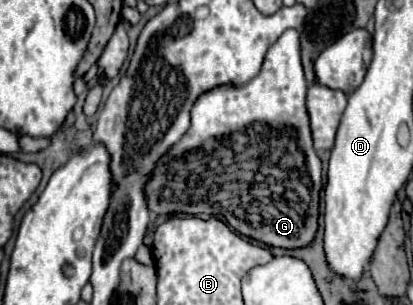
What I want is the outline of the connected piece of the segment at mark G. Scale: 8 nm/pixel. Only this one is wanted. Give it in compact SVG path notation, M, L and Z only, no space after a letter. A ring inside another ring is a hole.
M287 29L287 33L283 33L267 51L265 63L255 79L243 87L219 87L199 97L195 109L191 109L191 129L187 131L187 137L183 137L183 141L179 141L175 149L171 149L171 153L159 161L153 179L147 183L149 209L157 215L221 215L231 229L273 247L293 249L311 243L319 215L321 161L311 145L310 122L305 109L307 89L299 57L299 33L295 29ZM257 183L263 183L263 189L257 189Z

